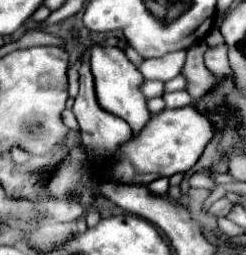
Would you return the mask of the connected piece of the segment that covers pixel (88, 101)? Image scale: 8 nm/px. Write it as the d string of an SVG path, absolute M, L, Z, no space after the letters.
M81 58L81 68L79 68L79 94L75 98L75 104L73 104L73 114L79 122L79 128L81 128L81 140L83 140L83 146L87 150L89 156L93 158L107 158L111 154L115 154L115 150L127 142L131 138L131 130L129 130L129 124L121 118L117 118L115 114L109 114L107 110L101 110L101 106L97 106L97 96L93 94L93 76L91 76L91 70L89 70L89 62L85 58Z

